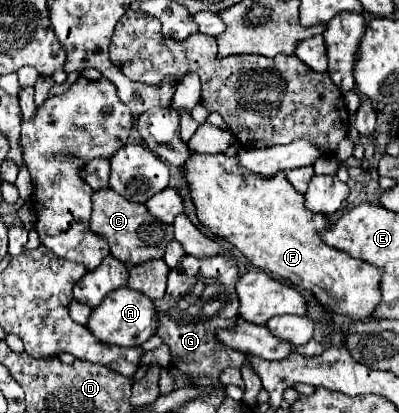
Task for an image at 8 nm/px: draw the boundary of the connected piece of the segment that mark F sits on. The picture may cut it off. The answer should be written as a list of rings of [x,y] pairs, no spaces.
[[[195,152],[183,172],[201,224],[241,250],[255,268],[309,290],[331,314],[343,314],[349,320],[373,316],[381,302],[381,270],[327,246],[321,240],[321,230],[331,226],[329,218],[309,212],[303,204],[303,194],[287,182],[283,172],[265,178],[241,168],[237,156],[229,158],[225,154],[211,156]]]

